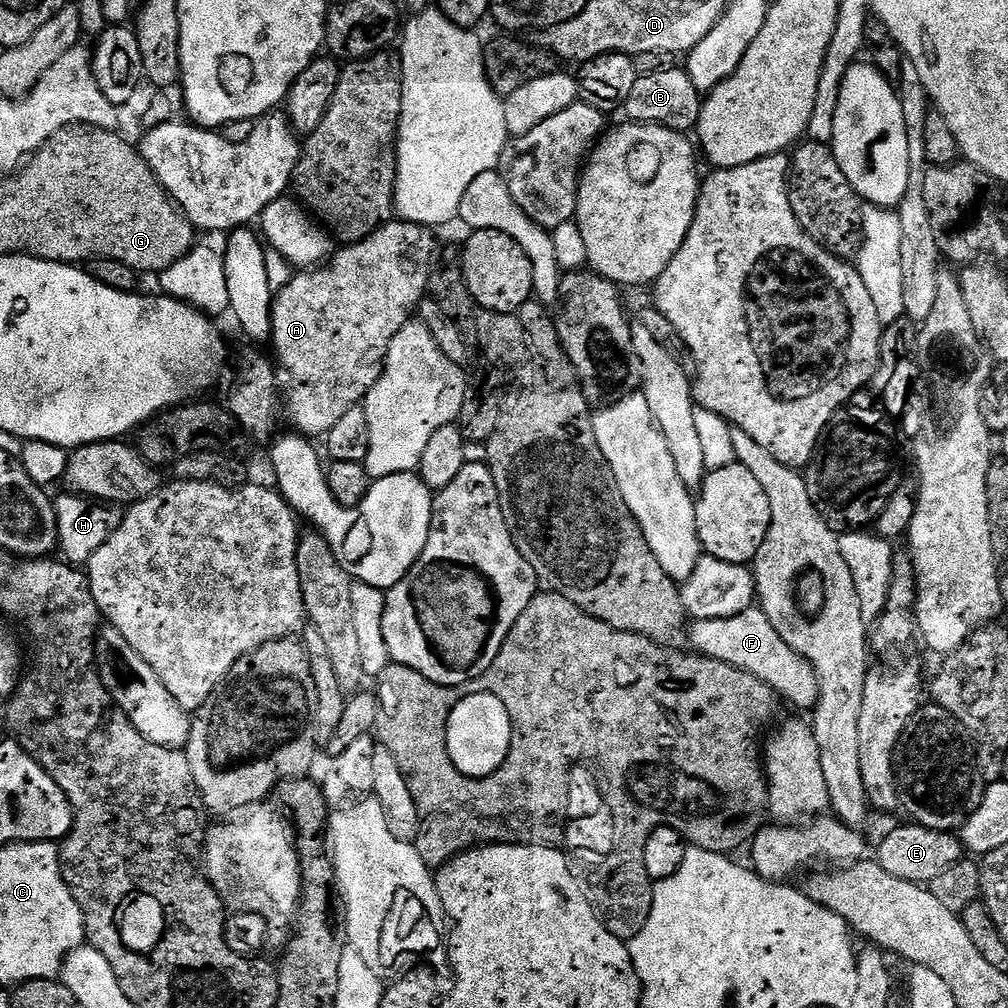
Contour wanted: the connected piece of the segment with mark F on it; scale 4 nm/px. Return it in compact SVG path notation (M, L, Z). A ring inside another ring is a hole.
M759 606L747 608L742 614L734 614L730 618L695 621L690 628L690 640L691 636L691 647L699 655L710 656L748 672L770 686L777 697L784 699L785 696L796 708L815 709L816 700L820 697L820 684L816 681L812 663L782 642L778 630L770 626L770 618L766 618Z

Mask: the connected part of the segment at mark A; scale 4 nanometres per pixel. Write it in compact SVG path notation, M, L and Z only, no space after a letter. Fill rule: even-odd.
M396 218L384 224L374 234L370 234L365 240L359 240L356 244L341 247L327 261L326 266L316 266L311 270L300 270L292 277L292 281L282 291L275 293L272 302L272 339L271 347L276 347L276 356L280 359L282 367L288 371L288 380L292 385L288 388L288 420L293 424L295 431L301 436L309 438L327 437L328 432L339 420L346 415L346 410L357 407L367 396L369 390L380 381L384 372L384 360L388 357L390 342L417 315L420 303L428 296L428 279L434 267L434 257L437 255L436 240L433 233L422 224L406 224Z

